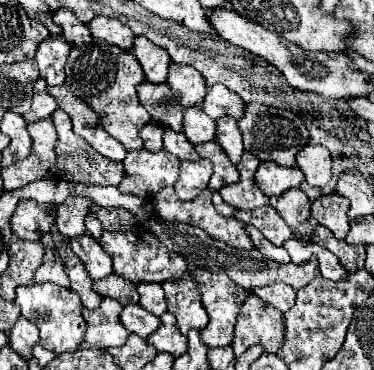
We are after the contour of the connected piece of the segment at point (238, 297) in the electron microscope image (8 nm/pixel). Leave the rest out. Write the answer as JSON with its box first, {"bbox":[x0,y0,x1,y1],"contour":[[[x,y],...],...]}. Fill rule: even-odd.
{"bbox":[194,268,248,348],"contour":[[[198,268],[198,270],[194,270],[194,278],[196,278],[198,288],[202,292],[202,304],[210,316],[208,326],[202,330],[204,344],[210,348],[220,348],[220,346],[232,344],[234,324],[236,324],[236,318],[238,318],[238,312],[240,312],[244,300],[248,298],[248,290],[234,284],[232,278],[228,278],[228,274],[224,274],[224,272],[212,272],[206,268]]]}

